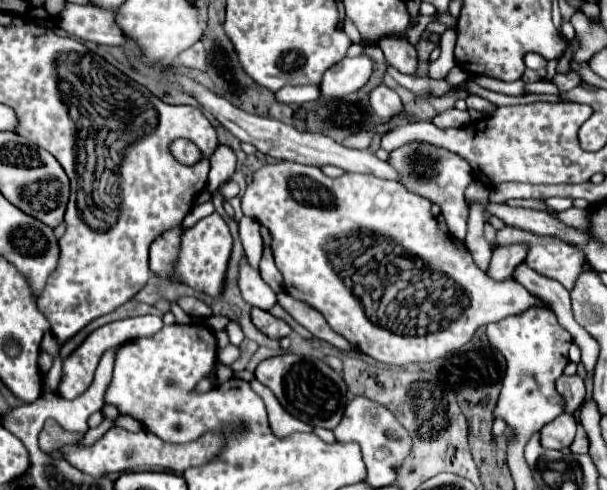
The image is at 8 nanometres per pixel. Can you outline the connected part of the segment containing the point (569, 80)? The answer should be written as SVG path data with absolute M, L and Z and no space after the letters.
M570 70L568 74L556 74L556 76L552 78L552 82L556 82L556 84L558 84L560 92L568 92L568 90L576 88L576 86L582 82L582 78L580 78L580 74L578 74L578 72Z

